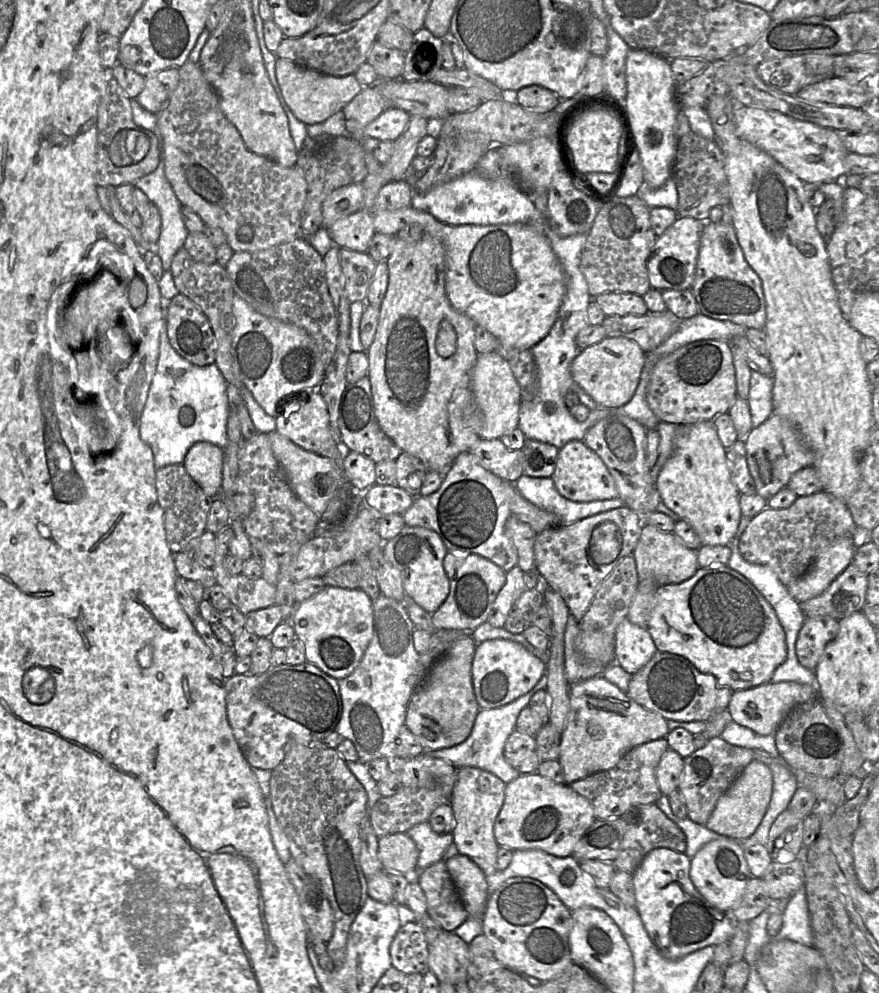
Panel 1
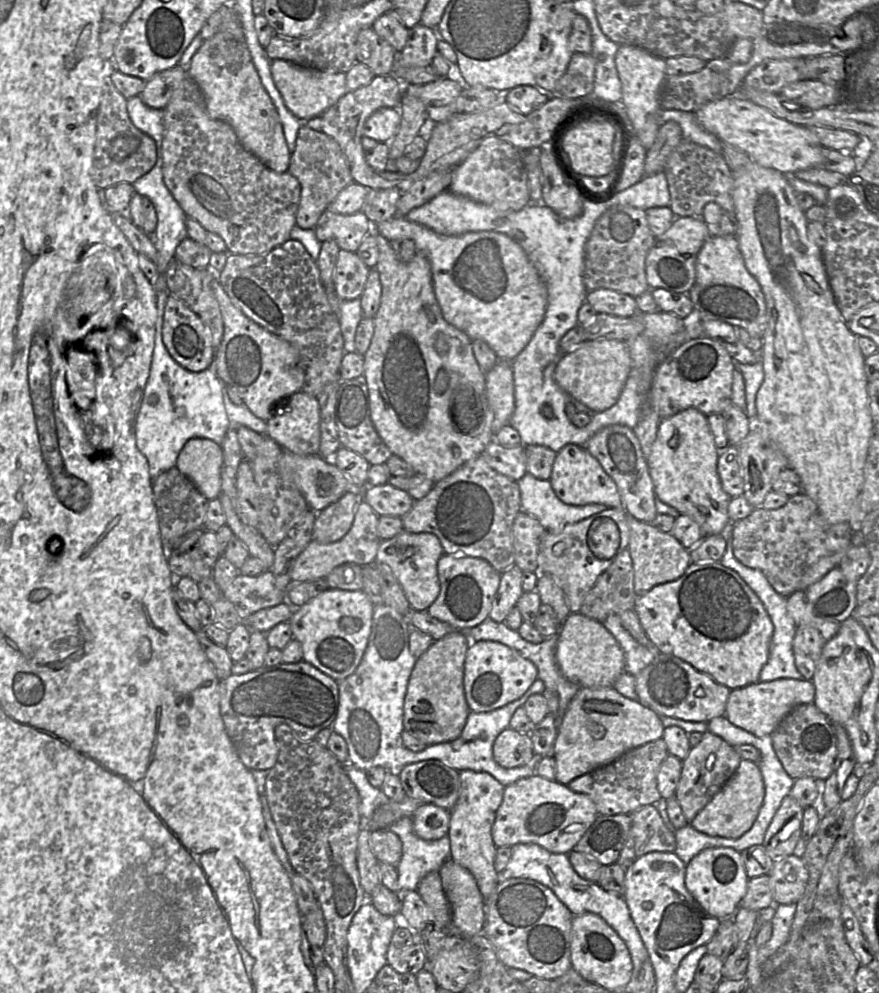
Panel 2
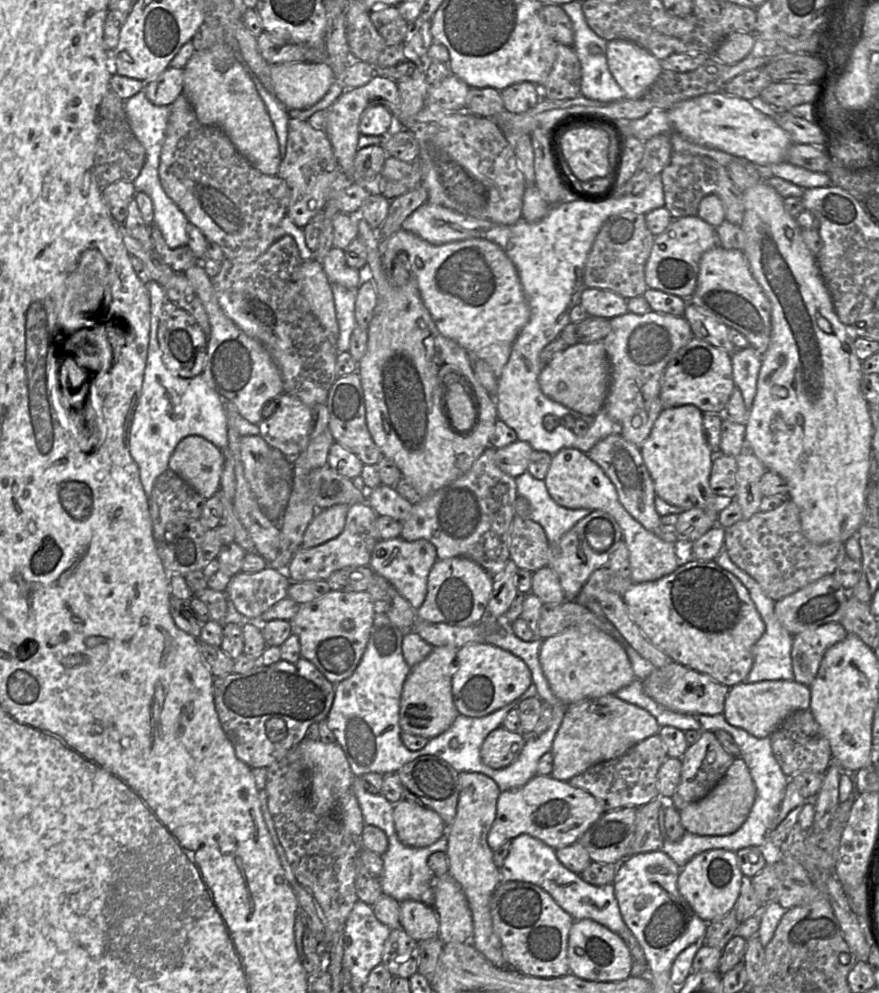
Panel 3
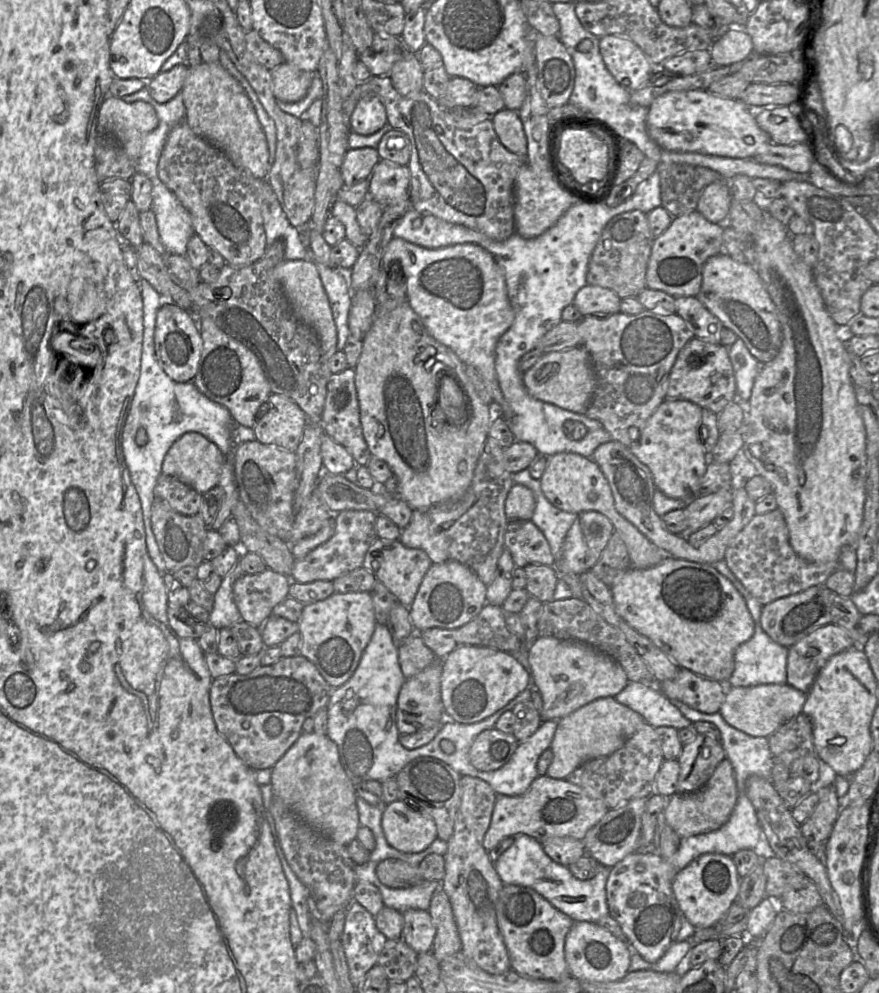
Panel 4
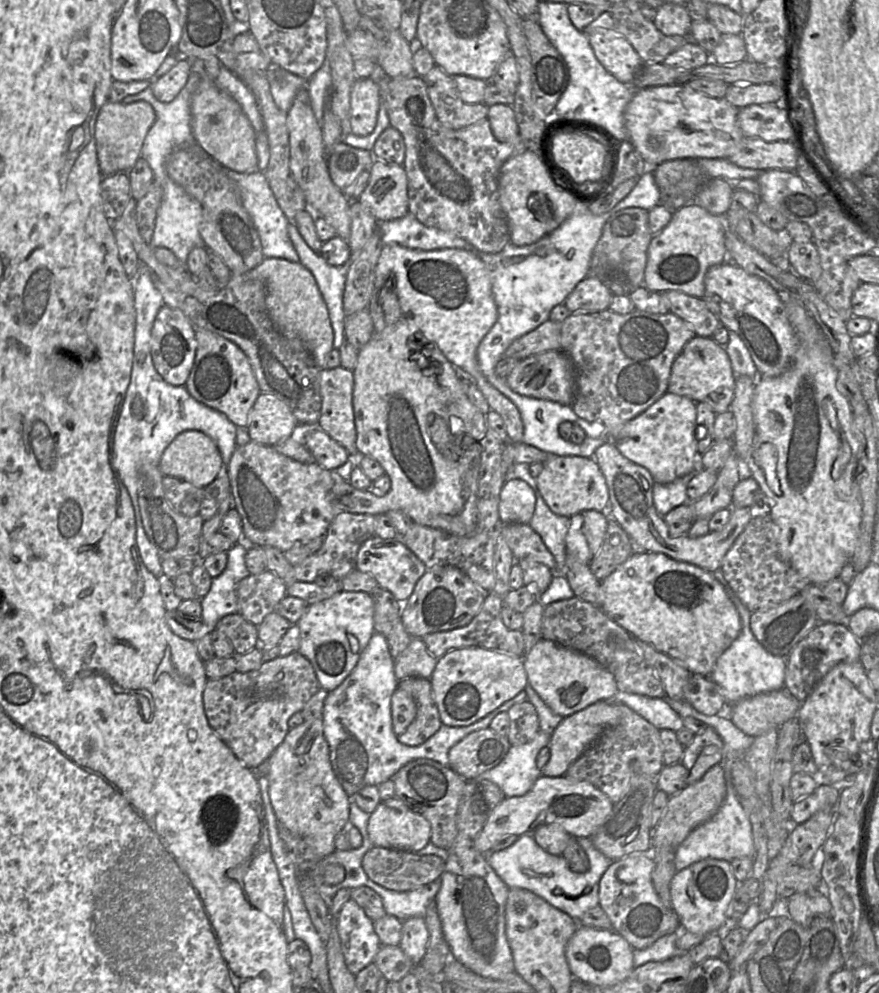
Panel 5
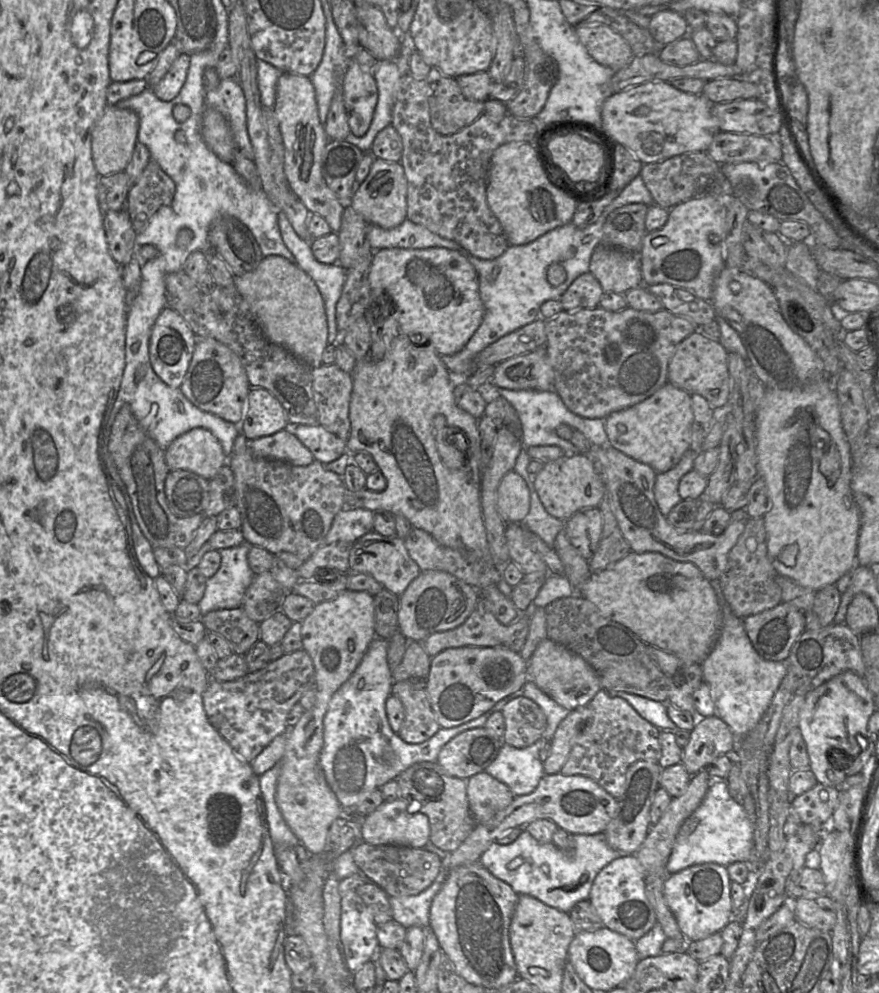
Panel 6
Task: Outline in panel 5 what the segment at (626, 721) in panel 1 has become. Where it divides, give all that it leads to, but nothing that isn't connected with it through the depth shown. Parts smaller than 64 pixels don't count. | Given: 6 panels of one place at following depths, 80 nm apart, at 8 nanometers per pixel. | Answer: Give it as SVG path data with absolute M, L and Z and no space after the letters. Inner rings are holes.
M602 700L563 718L551 735L549 741L550 758L542 769L542 775L547 777L564 776L570 765L597 740L604 730L620 723L621 717L619 704L612 700Z

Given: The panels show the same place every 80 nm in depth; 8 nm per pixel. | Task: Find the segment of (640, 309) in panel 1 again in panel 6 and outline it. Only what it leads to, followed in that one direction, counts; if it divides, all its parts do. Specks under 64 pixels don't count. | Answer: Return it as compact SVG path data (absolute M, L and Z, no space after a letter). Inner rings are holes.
M586 272L577 277L560 299L564 311L592 309L599 306L604 293L595 276Z

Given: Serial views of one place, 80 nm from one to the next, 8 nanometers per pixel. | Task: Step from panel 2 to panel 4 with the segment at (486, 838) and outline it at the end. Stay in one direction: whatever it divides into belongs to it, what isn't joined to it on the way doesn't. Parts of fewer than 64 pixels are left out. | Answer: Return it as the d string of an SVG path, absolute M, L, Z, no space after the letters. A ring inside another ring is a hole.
M461 776L460 803L445 854L445 876L440 887L447 894L461 940L461 951L484 971L500 975L511 969L507 948L496 917L496 904L504 886L488 851L483 847L498 795L485 781Z

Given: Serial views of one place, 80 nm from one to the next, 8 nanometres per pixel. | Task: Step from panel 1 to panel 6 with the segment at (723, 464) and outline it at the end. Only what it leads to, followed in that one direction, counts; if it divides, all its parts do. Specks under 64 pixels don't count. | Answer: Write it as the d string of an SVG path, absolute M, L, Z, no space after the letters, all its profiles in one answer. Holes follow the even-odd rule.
M667 382L646 400L624 410L611 413L604 419L604 424L608 445L630 458L650 466L656 474L659 474L672 469L690 450L693 420L691 395Z

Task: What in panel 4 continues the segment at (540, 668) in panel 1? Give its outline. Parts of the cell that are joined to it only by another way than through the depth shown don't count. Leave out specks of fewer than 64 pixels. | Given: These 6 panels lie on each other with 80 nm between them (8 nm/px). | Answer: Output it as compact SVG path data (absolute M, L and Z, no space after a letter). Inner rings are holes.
M458 647L442 664L441 700L446 719L462 724L488 718L523 692L529 683L528 672L512 654L490 647Z

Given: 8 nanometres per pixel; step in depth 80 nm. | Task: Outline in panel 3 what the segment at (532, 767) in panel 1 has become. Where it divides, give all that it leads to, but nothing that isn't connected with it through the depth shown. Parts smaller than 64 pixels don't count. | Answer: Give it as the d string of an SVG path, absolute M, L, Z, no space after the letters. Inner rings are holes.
M503 727L493 730L481 746L481 761L492 769L509 766L519 757L526 738L521 733L510 732Z

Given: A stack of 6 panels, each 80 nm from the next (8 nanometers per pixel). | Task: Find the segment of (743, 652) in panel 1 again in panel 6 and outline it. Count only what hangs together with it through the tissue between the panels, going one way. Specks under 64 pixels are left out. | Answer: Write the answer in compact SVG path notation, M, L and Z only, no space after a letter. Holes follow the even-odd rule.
M630 552L606 569L592 573L576 593L593 603L601 615L625 626L648 646L672 653L687 662L702 664L721 628L722 611L711 581L694 564L675 561L656 552Z

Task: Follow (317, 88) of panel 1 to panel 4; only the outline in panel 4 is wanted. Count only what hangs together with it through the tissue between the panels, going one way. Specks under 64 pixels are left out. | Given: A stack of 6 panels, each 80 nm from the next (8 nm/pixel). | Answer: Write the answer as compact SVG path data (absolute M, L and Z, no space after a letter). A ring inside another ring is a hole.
M283 63L271 71L275 98L288 103L298 102L305 97L315 76L294 65Z

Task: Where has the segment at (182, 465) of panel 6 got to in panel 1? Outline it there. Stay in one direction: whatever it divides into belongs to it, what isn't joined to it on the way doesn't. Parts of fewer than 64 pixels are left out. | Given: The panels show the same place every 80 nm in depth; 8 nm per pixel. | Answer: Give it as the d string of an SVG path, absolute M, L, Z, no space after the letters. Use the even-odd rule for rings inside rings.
M199 441L187 451L183 466L190 477L210 497L218 497L222 485L224 449Z

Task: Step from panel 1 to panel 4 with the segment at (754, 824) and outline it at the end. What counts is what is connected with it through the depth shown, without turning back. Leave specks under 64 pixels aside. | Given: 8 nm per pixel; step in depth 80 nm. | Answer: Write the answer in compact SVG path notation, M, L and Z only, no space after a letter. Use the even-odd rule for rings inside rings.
M724 759L701 789L691 793L675 793L668 799L663 810L665 824L670 826L680 838L717 830L729 819L737 796L732 765L729 760Z

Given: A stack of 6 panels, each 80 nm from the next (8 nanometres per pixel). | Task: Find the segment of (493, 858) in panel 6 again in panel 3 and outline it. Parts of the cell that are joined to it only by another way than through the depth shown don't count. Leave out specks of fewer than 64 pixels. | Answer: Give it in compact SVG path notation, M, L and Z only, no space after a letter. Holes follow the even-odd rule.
M522 834L511 841L509 853L499 872L502 882L526 882L542 888L574 920L591 919L617 934L628 928L621 916L612 884L594 886L585 882L580 875L560 863L553 848L532 836Z

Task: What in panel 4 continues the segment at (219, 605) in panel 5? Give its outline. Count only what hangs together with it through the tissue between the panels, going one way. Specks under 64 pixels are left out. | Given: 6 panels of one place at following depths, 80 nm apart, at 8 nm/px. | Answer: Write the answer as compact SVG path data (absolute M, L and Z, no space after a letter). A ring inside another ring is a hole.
M239 561L233 569L222 578L219 589L214 594L214 603L209 613L208 623L217 630L225 627L232 627L236 623L243 621L233 596L233 585L235 581L244 575L245 572Z

